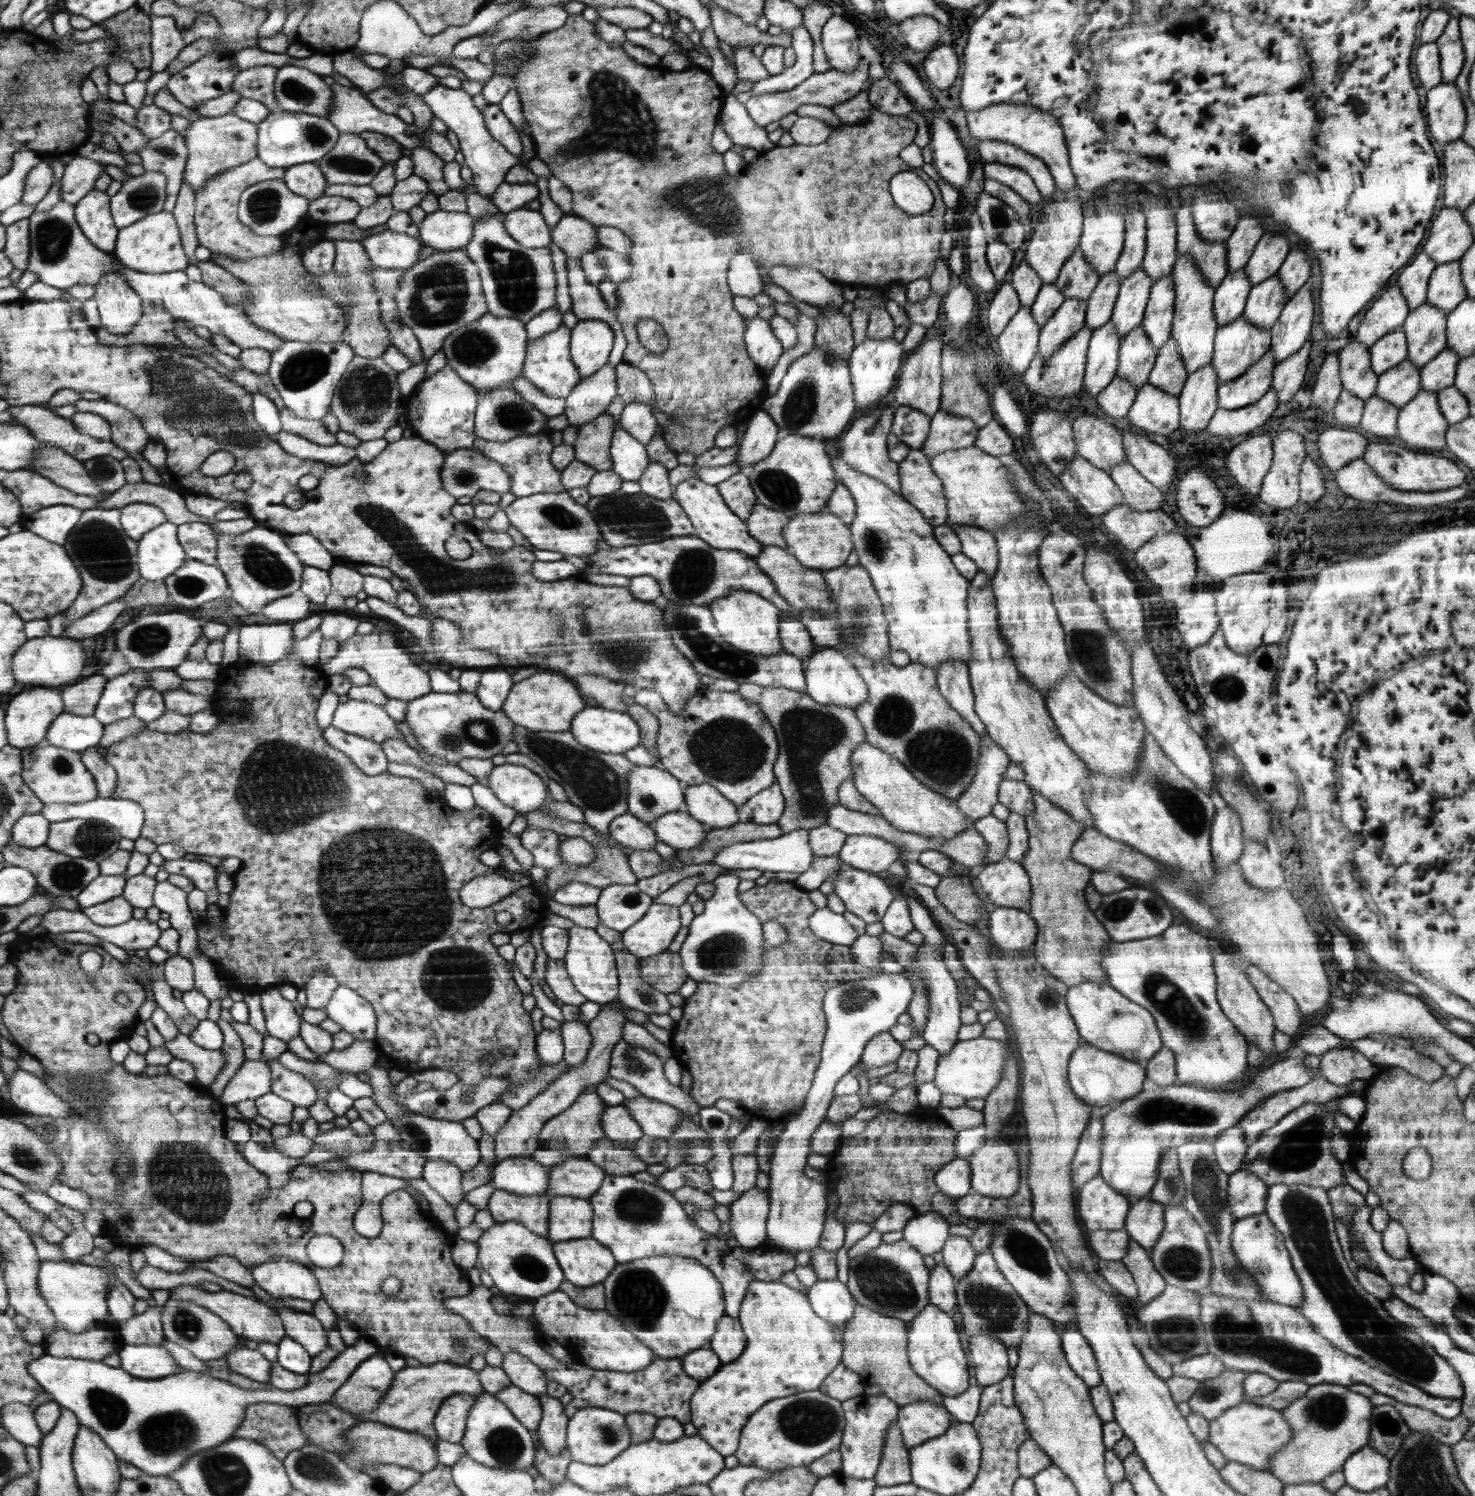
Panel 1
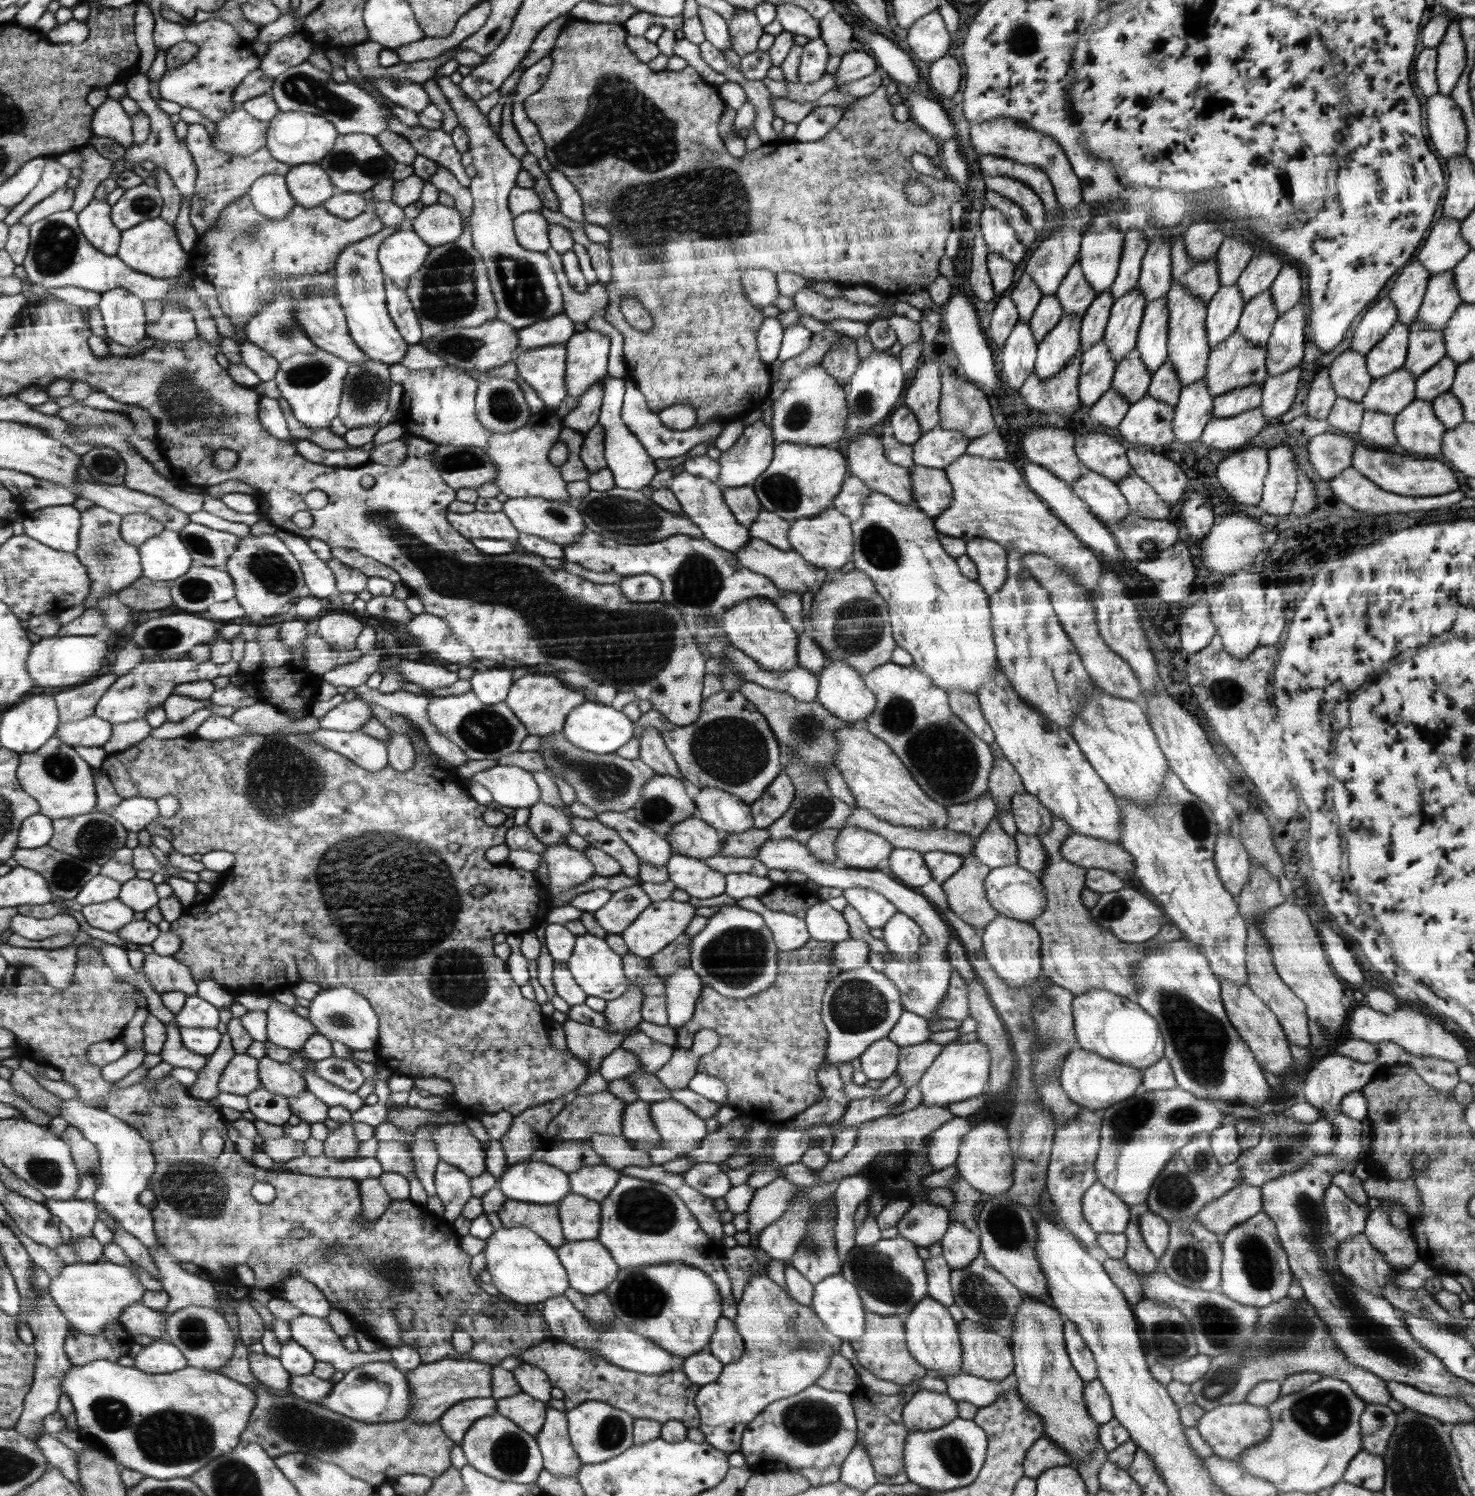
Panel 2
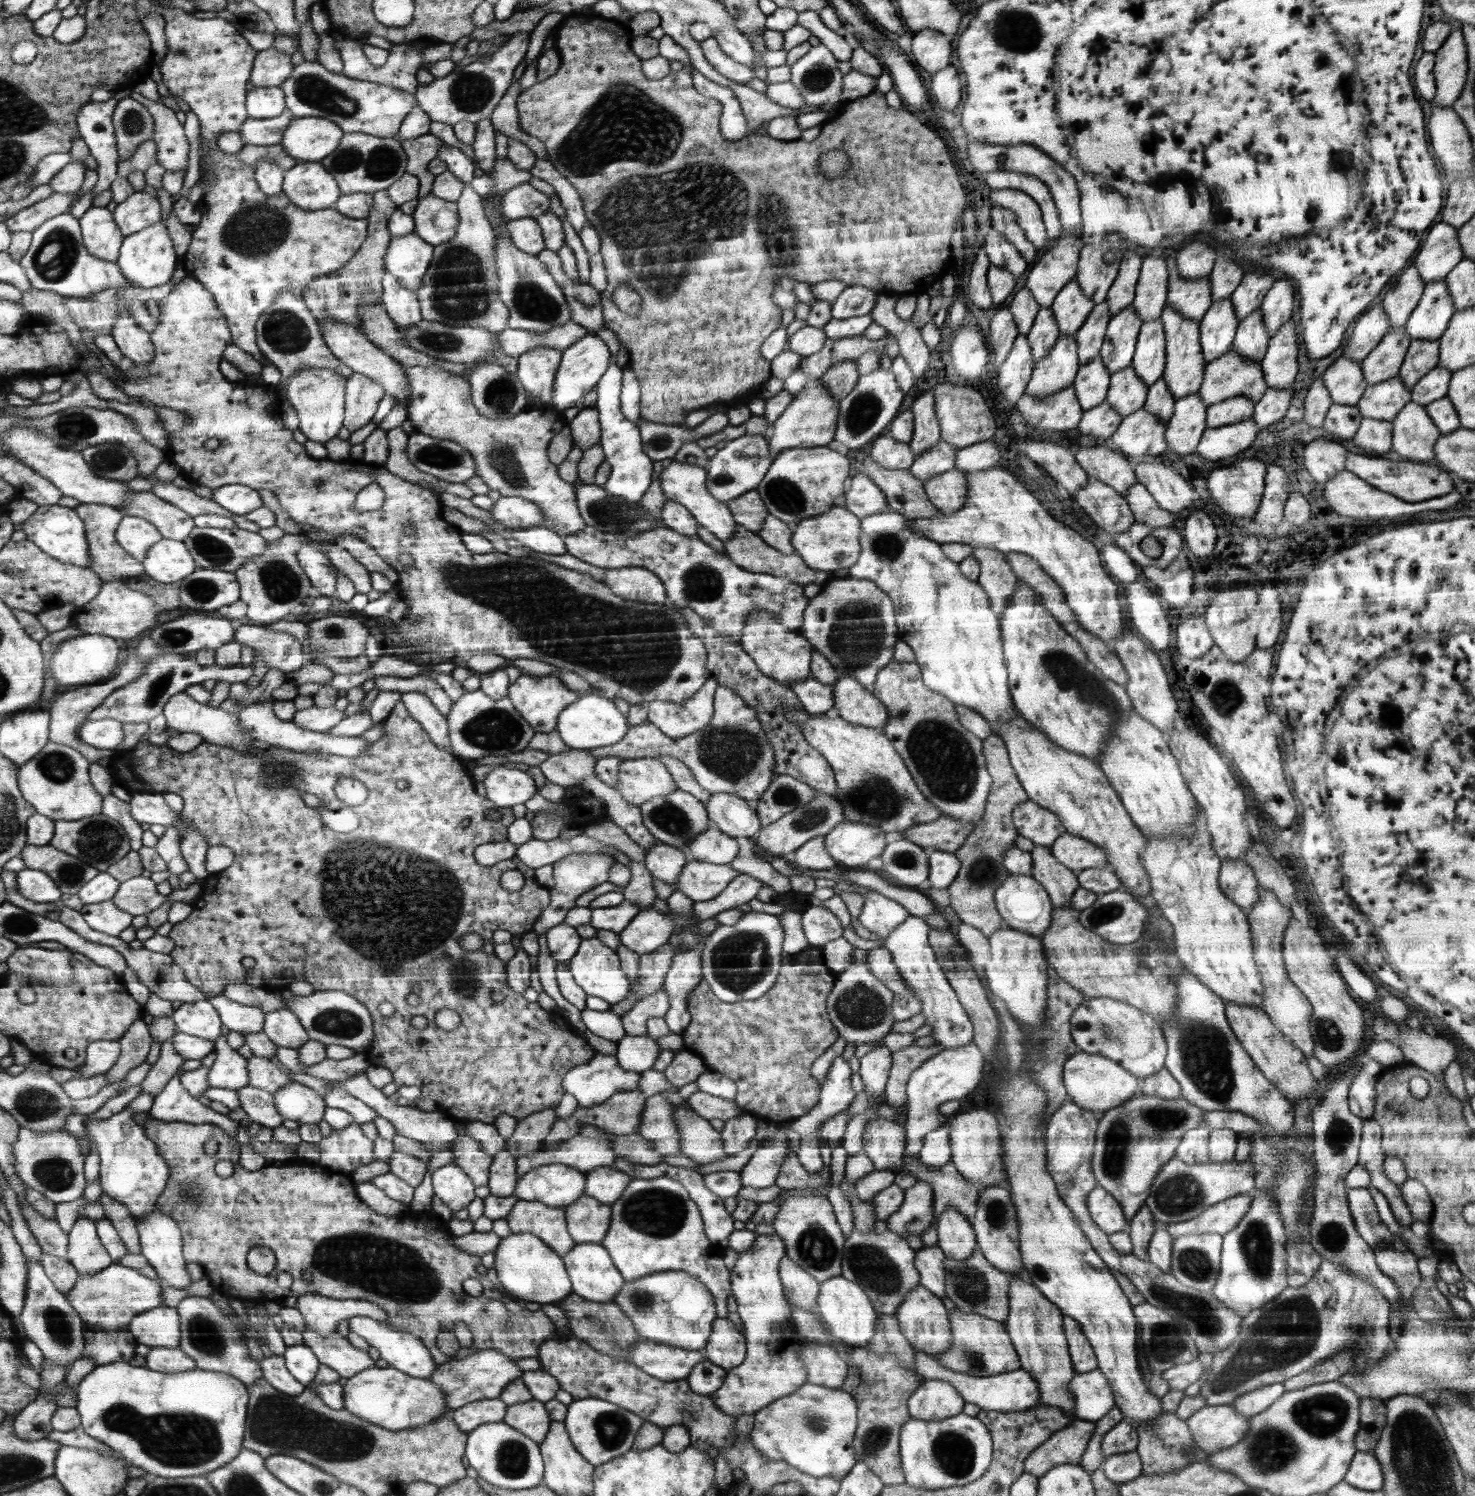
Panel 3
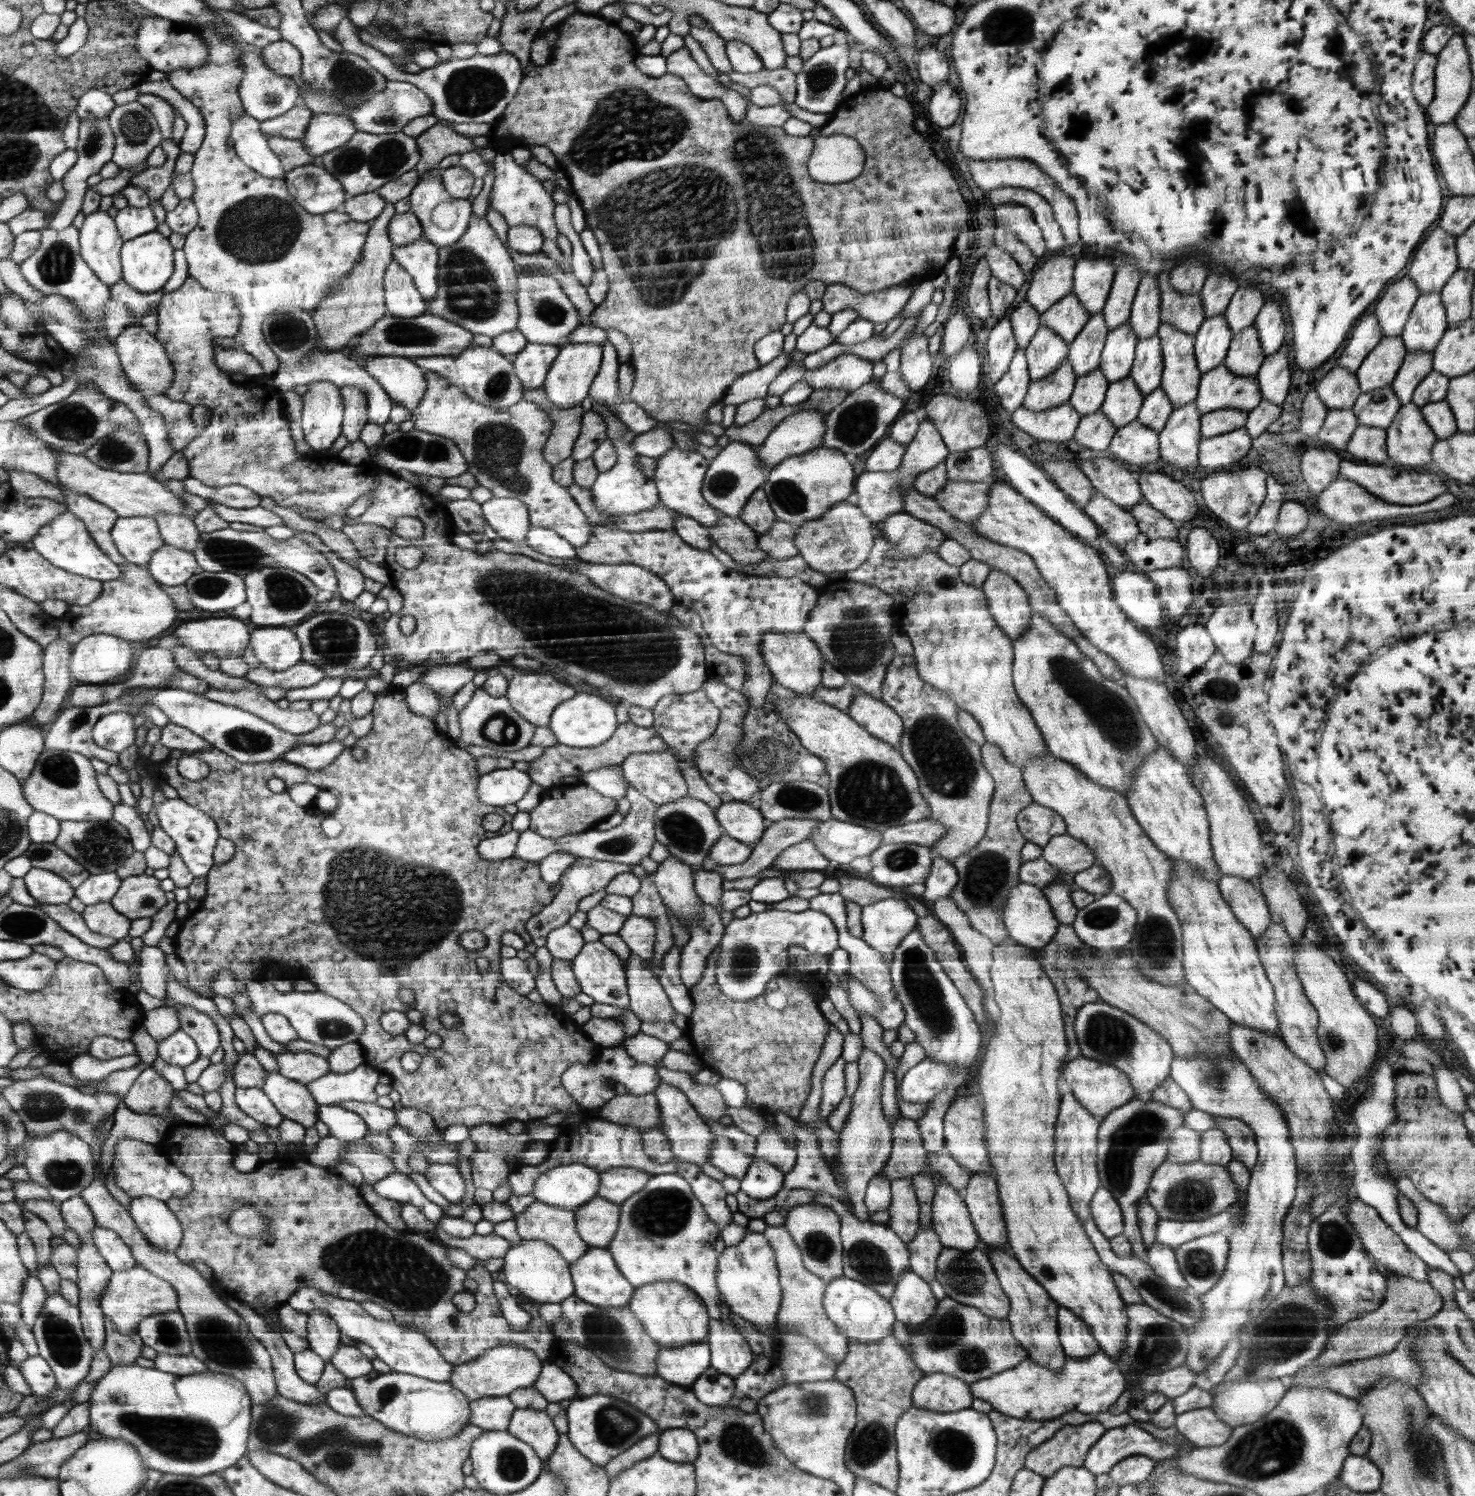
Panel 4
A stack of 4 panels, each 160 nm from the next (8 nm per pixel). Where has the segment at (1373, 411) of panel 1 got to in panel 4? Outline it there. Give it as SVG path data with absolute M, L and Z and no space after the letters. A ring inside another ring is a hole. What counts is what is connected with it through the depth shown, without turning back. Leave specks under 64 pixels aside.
M1359 425L1353 432L1345 450L1356 458L1370 462L1382 462L1387 455L1387 432L1385 428Z

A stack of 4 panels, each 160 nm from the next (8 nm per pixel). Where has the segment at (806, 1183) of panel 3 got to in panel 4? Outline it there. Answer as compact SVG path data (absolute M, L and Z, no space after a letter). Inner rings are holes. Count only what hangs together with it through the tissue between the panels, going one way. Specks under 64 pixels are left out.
M772 1128L760 1134L758 1151L753 1157L761 1158L770 1164L778 1167L784 1173L790 1172L797 1159L797 1151L786 1142L778 1133L774 1133Z

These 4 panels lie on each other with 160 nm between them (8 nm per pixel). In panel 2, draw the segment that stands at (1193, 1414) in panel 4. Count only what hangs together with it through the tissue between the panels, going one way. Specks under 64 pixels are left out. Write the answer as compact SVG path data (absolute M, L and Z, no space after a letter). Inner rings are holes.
M1244 1401L1240 1404L1220 1405L1205 1411L1196 1428L1212 1448L1213 1455L1229 1461L1238 1460L1246 1449L1262 1442L1272 1430L1271 1416L1267 1407L1254 1406Z

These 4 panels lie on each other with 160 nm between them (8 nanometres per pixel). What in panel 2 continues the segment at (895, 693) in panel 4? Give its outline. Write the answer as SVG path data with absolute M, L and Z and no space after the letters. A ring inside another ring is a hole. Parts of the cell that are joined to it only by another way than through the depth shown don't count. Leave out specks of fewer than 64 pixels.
M886 663L876 667L864 676L866 685L878 697L875 710L863 725L868 732L875 733L880 740L885 740L899 755L908 768L912 768L912 776L924 784L924 792L928 796L936 796L940 804L950 807L964 804L982 796L989 791L990 774L994 767L995 755L991 745L973 733L959 716L951 711L950 697L947 691L934 684L931 677L916 665L904 666Z

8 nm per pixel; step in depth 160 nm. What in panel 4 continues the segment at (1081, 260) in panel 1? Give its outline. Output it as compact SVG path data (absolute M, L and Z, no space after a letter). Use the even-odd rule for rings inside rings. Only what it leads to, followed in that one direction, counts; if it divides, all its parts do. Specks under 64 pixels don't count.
M1070 291L1056 301L1046 312L1039 313L1042 326L1051 328L1064 342L1070 344L1084 328L1091 314L1080 304L1078 297Z

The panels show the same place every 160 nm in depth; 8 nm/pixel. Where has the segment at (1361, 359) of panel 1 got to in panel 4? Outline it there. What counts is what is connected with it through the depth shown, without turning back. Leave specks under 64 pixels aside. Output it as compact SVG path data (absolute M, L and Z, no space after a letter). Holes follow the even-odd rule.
M1338 366L1329 370L1315 389L1328 409L1351 409L1362 393L1355 373Z

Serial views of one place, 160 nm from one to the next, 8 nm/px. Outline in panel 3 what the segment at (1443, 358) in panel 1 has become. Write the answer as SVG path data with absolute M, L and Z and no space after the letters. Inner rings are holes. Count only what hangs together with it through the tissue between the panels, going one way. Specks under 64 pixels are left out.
M1433 368L1411 388L1411 401L1427 405L1433 400L1446 397L1450 380L1451 372L1447 368Z

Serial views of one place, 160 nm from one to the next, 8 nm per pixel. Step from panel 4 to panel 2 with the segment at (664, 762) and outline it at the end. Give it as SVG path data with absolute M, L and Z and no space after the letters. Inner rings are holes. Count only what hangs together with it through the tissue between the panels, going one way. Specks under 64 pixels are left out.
M563 731L544 735L541 747L537 753L544 759L546 768L553 772L561 772L563 780L568 786L574 788L575 800L594 809L597 815L604 812L624 812L634 808L643 794L644 785L656 775L651 765L644 764L643 760L636 758L628 760L614 753L596 754L574 746L565 736Z

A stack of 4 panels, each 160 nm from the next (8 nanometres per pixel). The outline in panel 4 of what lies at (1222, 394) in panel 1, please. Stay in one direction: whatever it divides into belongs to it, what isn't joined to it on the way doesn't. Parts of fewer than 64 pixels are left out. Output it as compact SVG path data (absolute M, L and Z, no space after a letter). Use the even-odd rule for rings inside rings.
M1237 408L1220 409L1203 414L1200 417L1201 438L1212 438L1212 436L1243 427L1248 419L1248 414L1248 411Z

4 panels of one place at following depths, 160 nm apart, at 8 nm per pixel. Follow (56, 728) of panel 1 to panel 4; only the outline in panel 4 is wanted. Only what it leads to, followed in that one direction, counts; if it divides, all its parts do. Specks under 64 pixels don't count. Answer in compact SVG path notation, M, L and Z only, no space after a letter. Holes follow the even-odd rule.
M114 712L103 716L92 727L92 740L100 749L119 755L136 738L136 728L132 726L130 715L128 712Z

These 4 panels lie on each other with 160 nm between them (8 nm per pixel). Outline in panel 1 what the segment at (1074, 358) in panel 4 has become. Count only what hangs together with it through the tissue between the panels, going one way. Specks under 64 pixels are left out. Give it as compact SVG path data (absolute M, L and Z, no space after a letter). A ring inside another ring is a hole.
M1115 270L1099 276L1099 281L1087 300L1086 327L1094 330L1111 320L1120 283Z

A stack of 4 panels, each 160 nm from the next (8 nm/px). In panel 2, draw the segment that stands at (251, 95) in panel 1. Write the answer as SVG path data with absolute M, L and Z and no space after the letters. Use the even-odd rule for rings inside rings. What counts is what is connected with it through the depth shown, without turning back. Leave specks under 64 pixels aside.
M299 30L294 35L288 35L280 39L278 42L273 42L269 45L267 54L260 59L259 69L266 75L276 78L291 66L302 64L307 61L307 58L315 52L311 43L305 39L306 35Z

